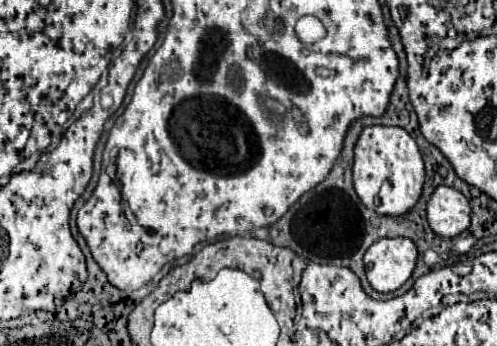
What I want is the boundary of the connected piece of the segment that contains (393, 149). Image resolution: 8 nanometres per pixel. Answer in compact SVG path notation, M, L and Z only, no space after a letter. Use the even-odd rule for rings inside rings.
M368 126L362 130L356 148L354 148L354 190L362 204L370 210L376 210L382 216L402 216L406 214L420 198L424 186L424 160L412 140L412 136L396 126ZM374 198L380 198L380 206L374 206Z

